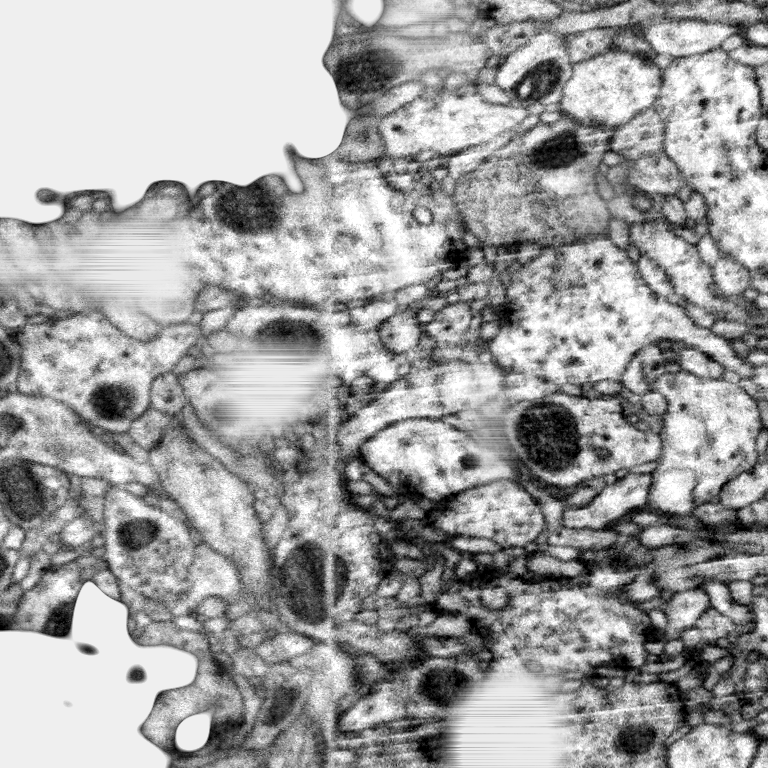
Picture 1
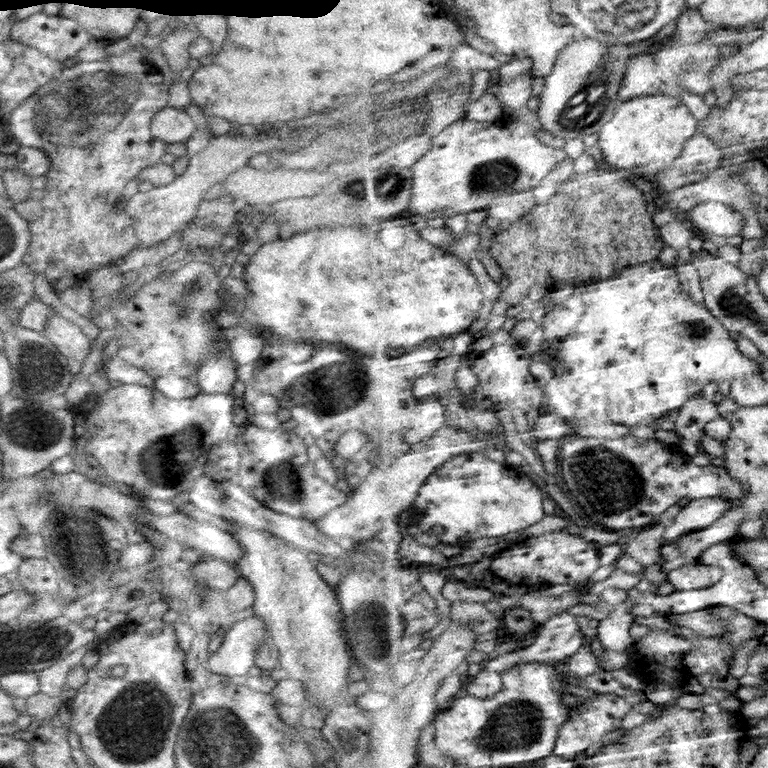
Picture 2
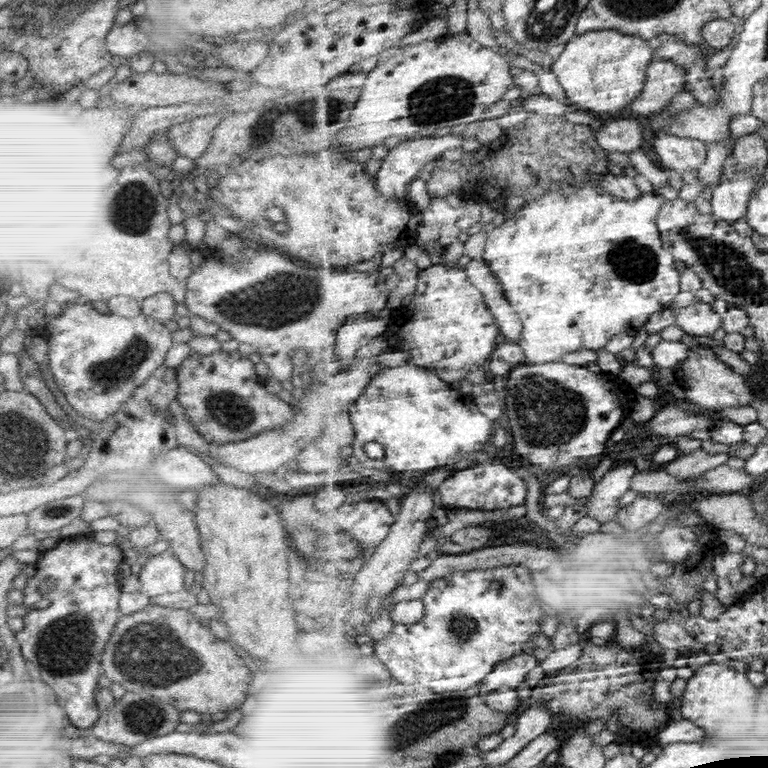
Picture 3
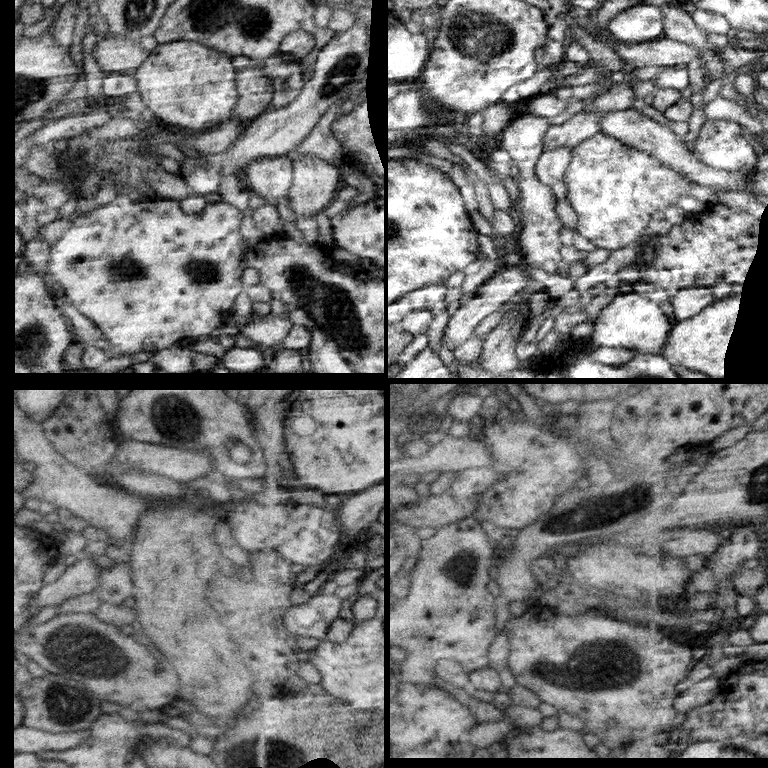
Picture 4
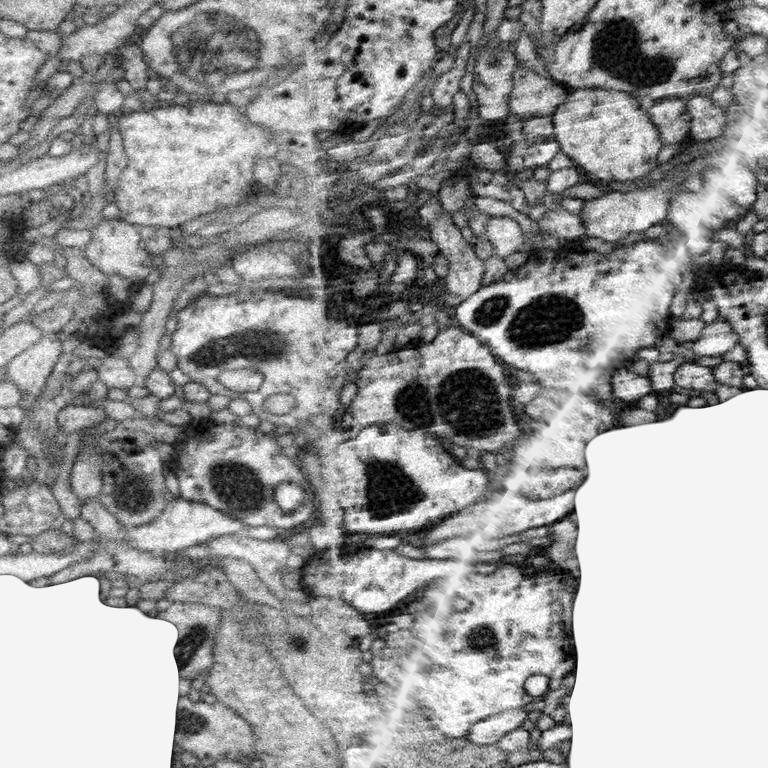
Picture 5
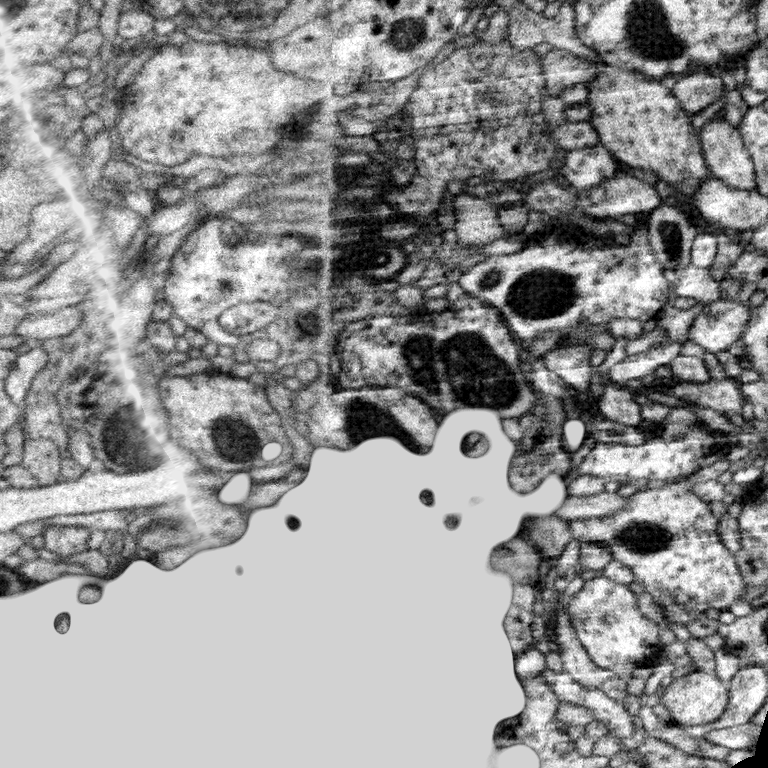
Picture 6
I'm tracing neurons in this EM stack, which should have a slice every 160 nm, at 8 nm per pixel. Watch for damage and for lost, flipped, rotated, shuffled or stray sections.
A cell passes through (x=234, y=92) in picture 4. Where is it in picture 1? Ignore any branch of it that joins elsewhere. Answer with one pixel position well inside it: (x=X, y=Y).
(x=607, y=91)

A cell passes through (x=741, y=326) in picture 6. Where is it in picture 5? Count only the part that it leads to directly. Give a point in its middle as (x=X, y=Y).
(x=718, y=339)

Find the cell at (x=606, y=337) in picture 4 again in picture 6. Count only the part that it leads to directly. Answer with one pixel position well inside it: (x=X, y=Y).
(x=699, y=698)

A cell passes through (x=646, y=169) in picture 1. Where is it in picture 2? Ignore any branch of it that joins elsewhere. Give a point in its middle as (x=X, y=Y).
(x=718, y=219)

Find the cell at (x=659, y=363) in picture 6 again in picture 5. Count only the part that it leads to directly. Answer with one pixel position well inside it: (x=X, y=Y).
(x=628, y=386)

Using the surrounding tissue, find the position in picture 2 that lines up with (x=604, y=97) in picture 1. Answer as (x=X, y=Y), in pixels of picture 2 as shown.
(x=640, y=132)

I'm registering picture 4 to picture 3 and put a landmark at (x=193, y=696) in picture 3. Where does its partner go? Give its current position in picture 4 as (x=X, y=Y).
(x=119, y=693)

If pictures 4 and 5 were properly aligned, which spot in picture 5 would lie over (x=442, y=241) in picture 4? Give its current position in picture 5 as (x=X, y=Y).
(x=534, y=654)

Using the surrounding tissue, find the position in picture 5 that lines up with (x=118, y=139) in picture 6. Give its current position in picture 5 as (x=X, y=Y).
(x=103, y=206)

